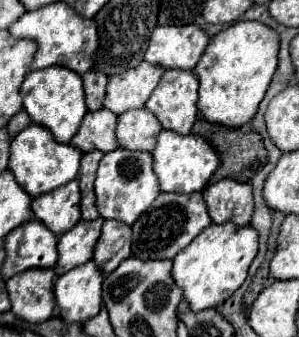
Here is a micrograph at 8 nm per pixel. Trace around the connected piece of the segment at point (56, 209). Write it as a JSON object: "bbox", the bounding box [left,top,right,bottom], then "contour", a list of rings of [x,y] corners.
{"bbox":[32,179,82,235],"contour":[[[78,179],[32,199],[32,211],[54,235],[62,235],[72,229],[82,219]]]}

